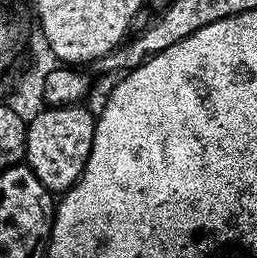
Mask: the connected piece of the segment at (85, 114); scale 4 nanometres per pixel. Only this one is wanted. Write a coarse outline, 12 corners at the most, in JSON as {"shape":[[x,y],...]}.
{"shape":[[50,106],[27,124],[26,165],[52,192],[81,176],[96,115]]}

